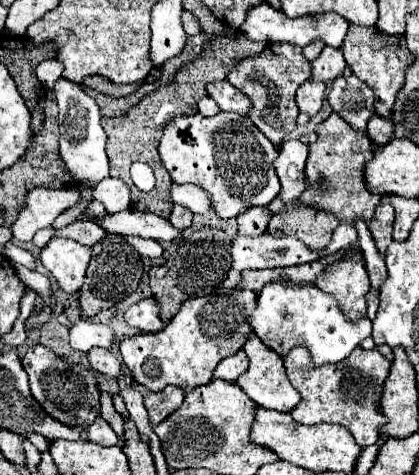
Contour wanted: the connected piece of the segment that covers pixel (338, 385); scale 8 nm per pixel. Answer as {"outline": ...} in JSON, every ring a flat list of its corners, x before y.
{"outline":[[296,348,288,354,284,364,286,364,290,382,302,394,300,404,292,410,292,416,296,418,296,422,340,424,354,436,358,446,366,448,370,444,376,444,380,436,378,430,386,422,386,418,378,410,378,400,382,394,382,382,390,372,390,362,378,352,378,348,374,350,358,348,354,350,354,354,350,354,350,358,346,358,346,362,324,364,320,368,312,366,310,354,306,348]]}

